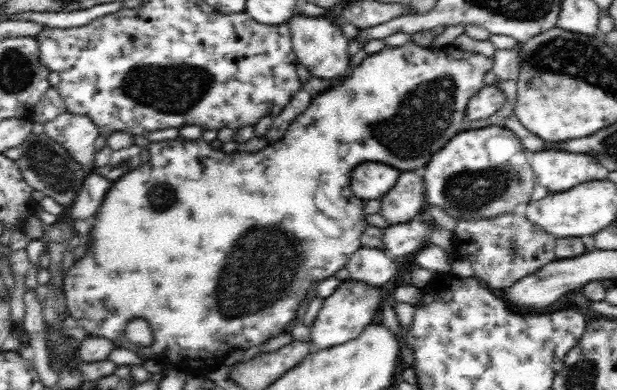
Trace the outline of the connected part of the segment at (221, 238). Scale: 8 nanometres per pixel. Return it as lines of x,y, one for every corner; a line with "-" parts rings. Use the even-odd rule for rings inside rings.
413,40
398,48
385,45
379,52
364,58
361,65
353,68
349,77
341,83
313,96
307,110
291,123
285,137
277,142
269,142
261,151
245,153
234,150
225,153
222,149
213,149
209,142
201,138
187,140
179,137
173,141
151,142
148,146
151,155
149,162
142,163
133,171
122,175
109,188
103,205
93,218
94,224
88,234
92,240
91,249
66,271
62,287
74,326
83,327
89,335
111,340
115,347
135,352
144,359
171,356
179,362
189,357
204,358
210,355
221,359
232,350
245,351
277,335
289,333
287,327
297,317
298,307
305,305
305,301
309,301
313,293
317,294
319,281
325,281
339,269
345,268
353,253
362,248
363,235
370,225
363,211
366,201
357,197
351,187
353,170
361,162
379,161
403,172
422,171
431,156
462,131
461,122
467,117
469,101
486,87
484,76
492,66
492,54
474,54
454,46
443,50
429,50
417,45
-
133,318
143,318
149,322
153,334
153,343
149,347
129,343
123,335
125,326

